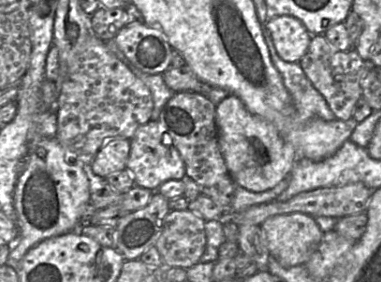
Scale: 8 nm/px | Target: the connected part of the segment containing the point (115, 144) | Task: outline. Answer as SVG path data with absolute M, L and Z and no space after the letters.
M124 137L107 140L90 164L92 172L101 178L126 169L130 153L130 141Z

